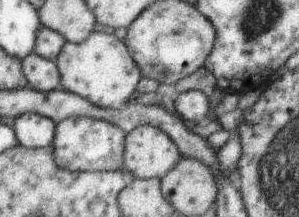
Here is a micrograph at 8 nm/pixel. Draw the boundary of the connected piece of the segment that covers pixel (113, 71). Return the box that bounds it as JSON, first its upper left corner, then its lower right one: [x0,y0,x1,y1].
[55,31,139,108]

